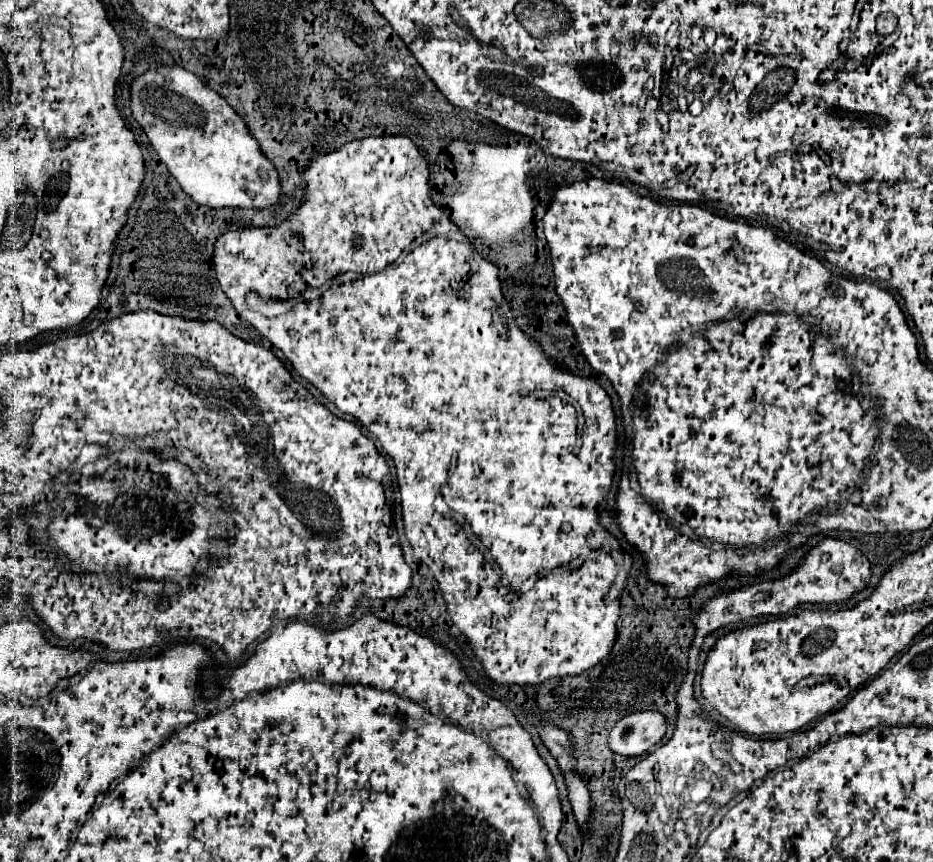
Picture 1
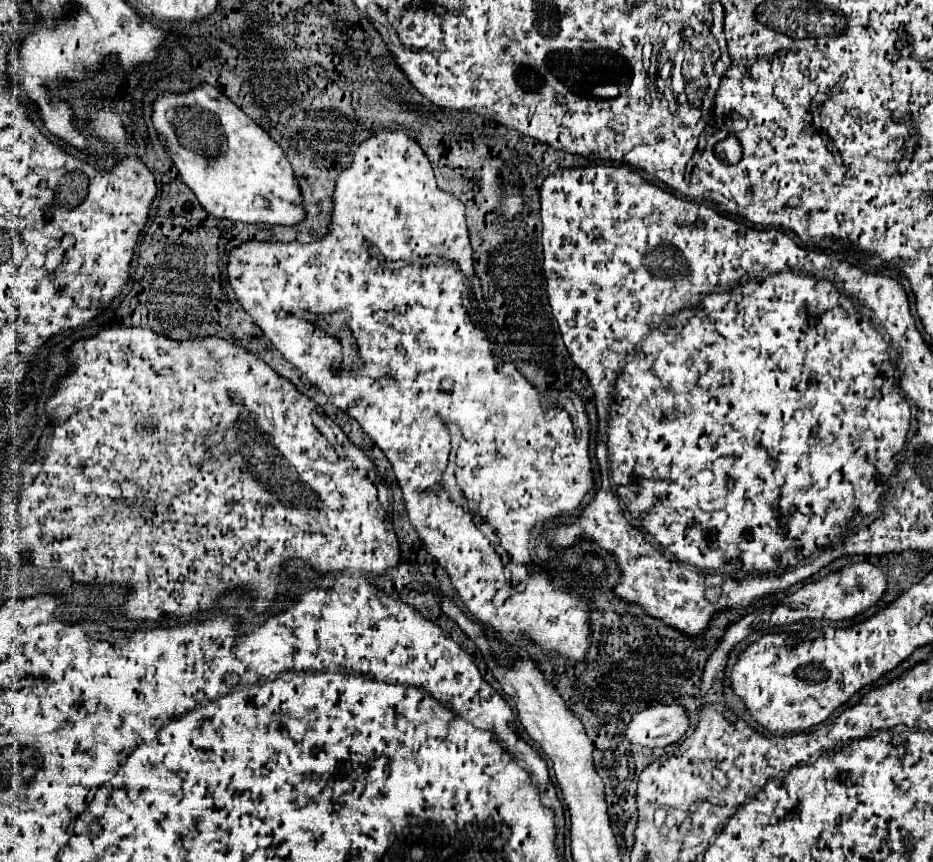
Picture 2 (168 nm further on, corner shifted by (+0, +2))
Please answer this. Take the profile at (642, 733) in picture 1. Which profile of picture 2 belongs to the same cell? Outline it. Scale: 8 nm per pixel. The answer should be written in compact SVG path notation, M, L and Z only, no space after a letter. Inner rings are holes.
M656 705L636 713L626 729L632 745L668 747L688 731L688 713L680 705Z

